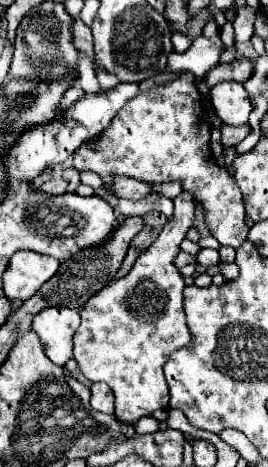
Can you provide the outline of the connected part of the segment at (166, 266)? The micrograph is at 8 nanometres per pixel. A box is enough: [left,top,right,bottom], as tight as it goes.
[74,193,196,423]

